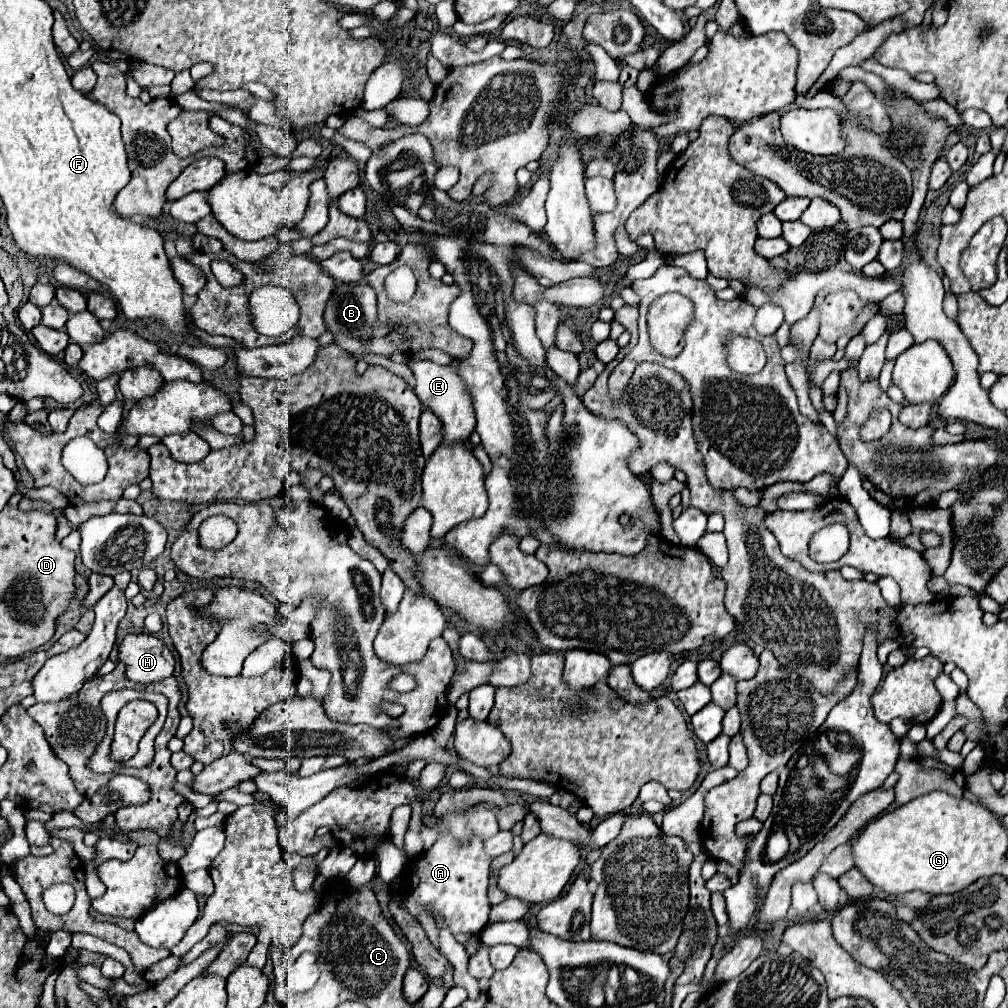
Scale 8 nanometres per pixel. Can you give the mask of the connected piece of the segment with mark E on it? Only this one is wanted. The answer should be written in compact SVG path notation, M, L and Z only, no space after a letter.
M430 361L411 363L410 368L416 377L416 395L424 407L430 407L444 425L444 443L452 441L466 441L470 433L476 427L474 419L474 407L472 407L472 397L468 393L466 383L458 375L458 361L452 361L450 365L436 365Z

